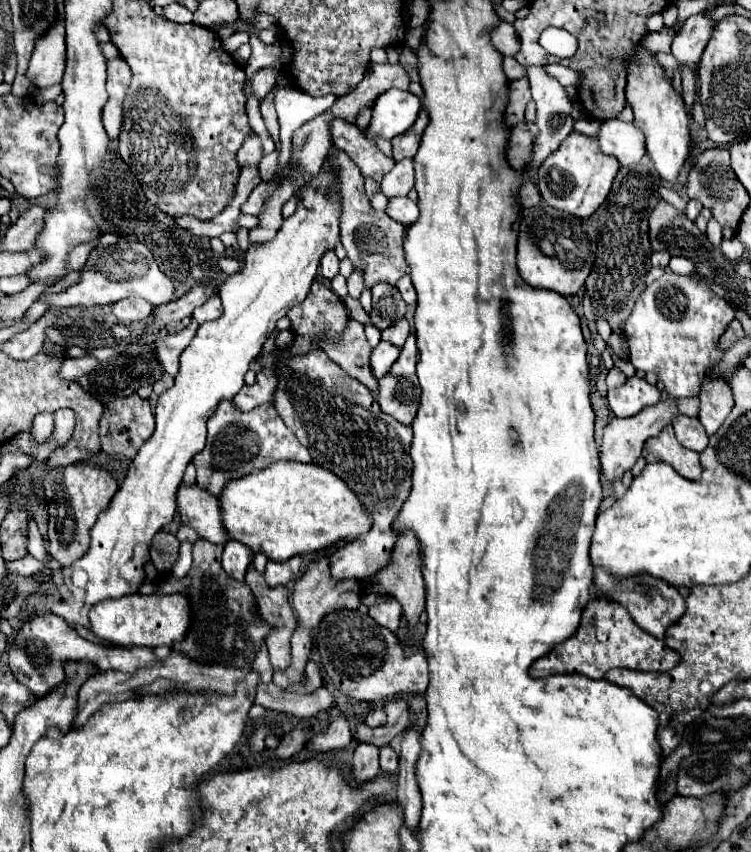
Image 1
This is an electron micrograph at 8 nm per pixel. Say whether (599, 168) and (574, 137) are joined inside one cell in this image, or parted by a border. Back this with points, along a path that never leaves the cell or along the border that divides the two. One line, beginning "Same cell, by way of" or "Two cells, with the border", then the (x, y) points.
Same cell, by way of (593, 160)

